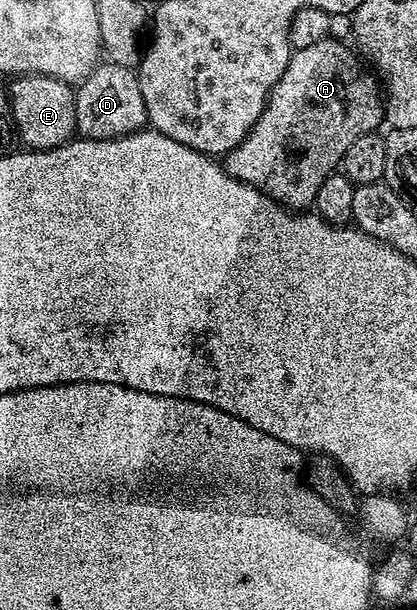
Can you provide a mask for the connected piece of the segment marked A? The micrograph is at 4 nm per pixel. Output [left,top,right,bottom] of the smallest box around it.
[226,36,386,207]

